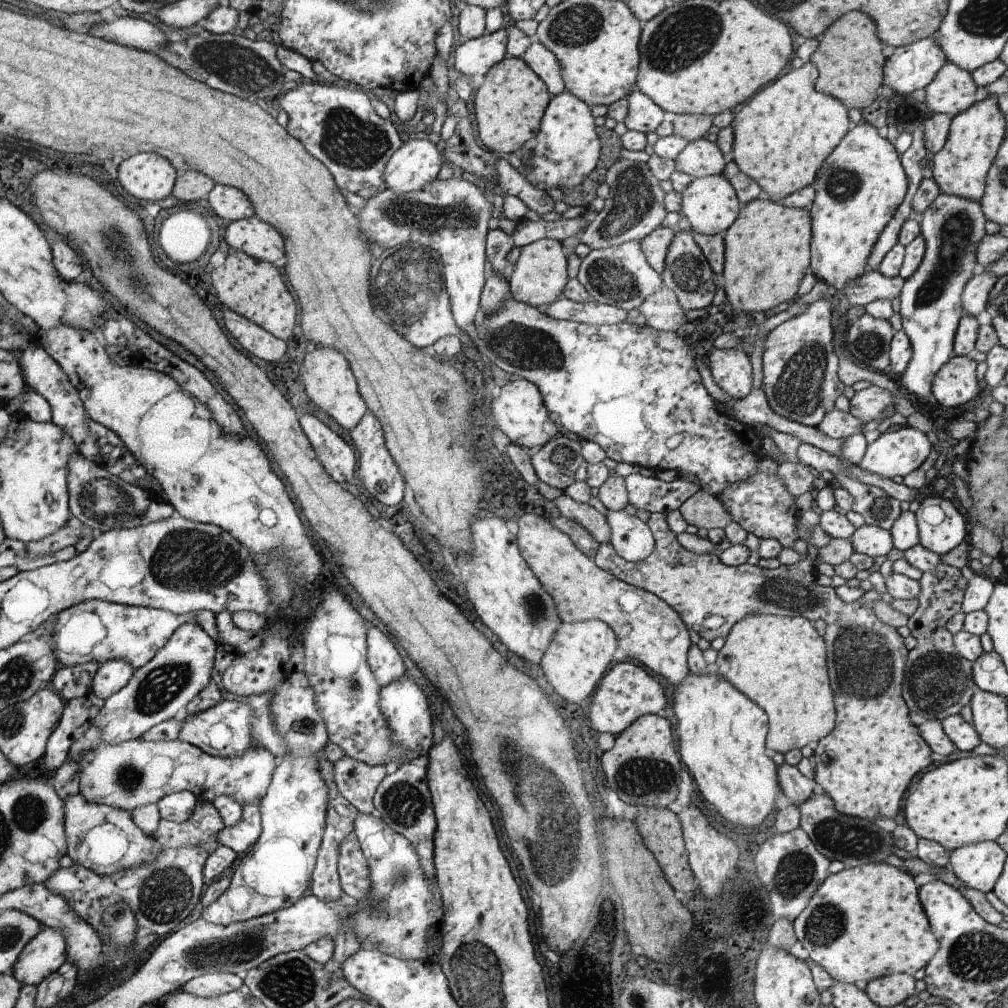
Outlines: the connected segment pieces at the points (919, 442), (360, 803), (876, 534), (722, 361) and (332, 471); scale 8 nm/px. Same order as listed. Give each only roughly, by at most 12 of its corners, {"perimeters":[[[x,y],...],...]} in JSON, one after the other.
{"perimeters":[[[908,426],[881,434],[857,465],[882,478],[905,477],[930,452]],[[346,756],[333,763],[338,792],[372,815],[390,769]],[[863,525],[851,536],[854,551],[886,556],[894,548],[891,531]],[[715,348],[708,366],[733,399],[751,394],[752,364],[742,350]],[[316,416],[300,426],[326,474],[356,474],[350,445]]]}

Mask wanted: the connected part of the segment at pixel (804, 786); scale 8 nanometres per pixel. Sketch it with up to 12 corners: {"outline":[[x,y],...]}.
{"outline":[[783,763],[779,775],[791,805],[814,796],[816,782],[798,767]]}

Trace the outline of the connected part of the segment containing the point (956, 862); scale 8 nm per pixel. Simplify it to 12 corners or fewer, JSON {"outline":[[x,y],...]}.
{"outline":[[996,841],[951,851],[948,868],[968,888],[986,893],[1006,857]]}

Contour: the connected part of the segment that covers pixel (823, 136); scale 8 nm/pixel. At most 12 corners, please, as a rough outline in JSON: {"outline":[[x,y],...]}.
{"outline":[[790,68],[734,115],[733,161],[784,200],[852,127]]}

